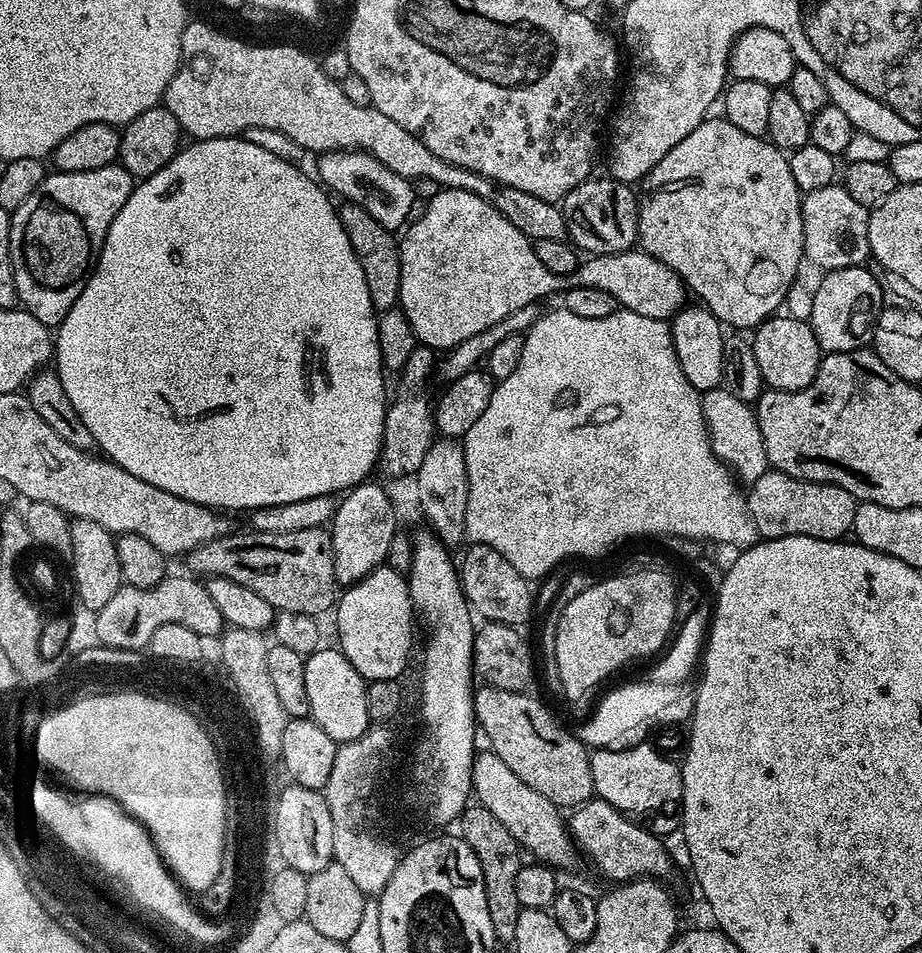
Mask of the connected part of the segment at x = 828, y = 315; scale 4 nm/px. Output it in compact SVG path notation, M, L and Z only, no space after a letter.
M861 266L825 271L814 289L810 323L821 353L853 352L873 343L876 321L880 319L880 309L886 297L880 293L879 282L866 269Z

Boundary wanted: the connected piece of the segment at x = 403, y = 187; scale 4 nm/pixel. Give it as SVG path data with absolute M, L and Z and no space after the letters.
M363 150L326 152L317 160L320 160L316 164L320 171L319 183L329 193L340 195L341 201L362 206L362 210L366 210L366 214L370 214L370 218L376 219L383 228L400 230L409 223L407 215L416 199L413 181L394 174L394 170L382 166L378 158Z

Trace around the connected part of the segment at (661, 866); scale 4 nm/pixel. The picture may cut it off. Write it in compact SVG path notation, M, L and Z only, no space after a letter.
M593 798L587 800L585 804L581 804L575 809L570 816L570 831L572 839L575 840L577 849L581 853L588 855L588 860L605 876L606 879L612 880L608 882L627 882L633 878L664 878L668 871L672 868L672 860L668 857L668 848L661 837L655 836L649 832L643 824L627 817L614 806L610 806L610 802Z

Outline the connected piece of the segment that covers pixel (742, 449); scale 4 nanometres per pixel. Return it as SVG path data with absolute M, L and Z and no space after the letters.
M726 387L706 390L700 397L704 425L708 427L708 441L712 453L727 466L737 481L751 486L770 465L766 458L766 446L762 446L762 430L758 430L756 413L753 405L742 402L742 398L734 398Z

